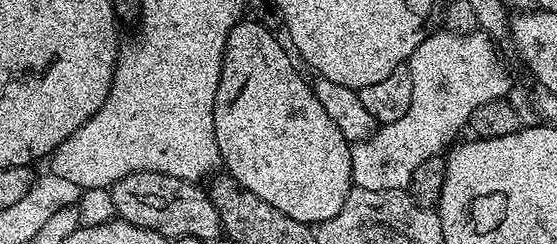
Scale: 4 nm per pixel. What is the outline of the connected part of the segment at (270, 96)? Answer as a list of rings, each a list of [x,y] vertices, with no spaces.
[[[240,19],[239,23],[234,24],[231,33],[227,36],[227,45],[223,51],[223,68],[219,72],[219,85],[213,93],[215,105],[209,120],[215,126],[217,146],[223,159],[222,167],[225,169],[226,175],[233,177],[239,183],[240,188],[257,194],[257,198],[265,198],[265,202],[269,202],[269,206],[277,206],[277,210],[281,210],[281,214],[289,214],[289,218],[302,224],[321,225],[329,218],[333,218],[333,214],[337,214],[337,210],[341,210],[341,206],[345,206],[345,198],[353,187],[351,178],[352,145],[343,137],[341,130],[337,130],[337,122],[333,122],[333,118],[329,118],[329,114],[325,114],[325,106],[321,106],[321,102],[317,102],[314,87],[303,81],[302,74],[295,69],[296,61],[294,59],[291,61],[287,57],[288,49],[286,47],[283,49],[279,45],[278,38],[265,25],[247,19]]]

